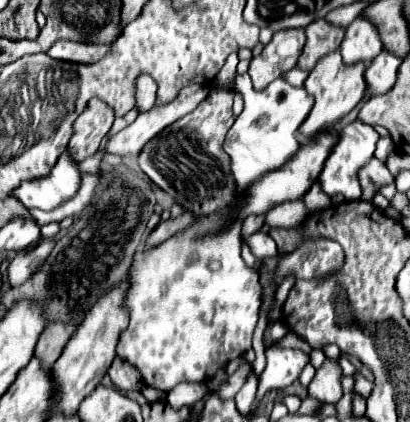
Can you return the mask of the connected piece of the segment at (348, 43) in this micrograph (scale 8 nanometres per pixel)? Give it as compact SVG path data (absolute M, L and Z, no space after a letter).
M359 16L347 26L345 40L341 42L341 56L345 64L371 62L383 50L377 26L367 18Z

